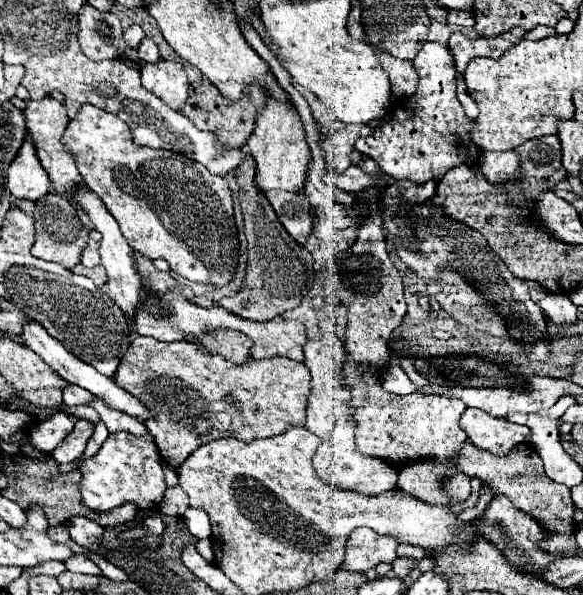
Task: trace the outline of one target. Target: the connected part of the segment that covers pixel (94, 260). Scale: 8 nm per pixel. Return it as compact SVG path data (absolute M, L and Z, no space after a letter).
M91 230L89 232L89 242L87 242L87 246L85 246L85 250L83 250L83 254L81 254L81 264L83 266L97 266L99 262L101 262L101 258L99 258L99 238L101 238L101 234L97 232L97 230Z

